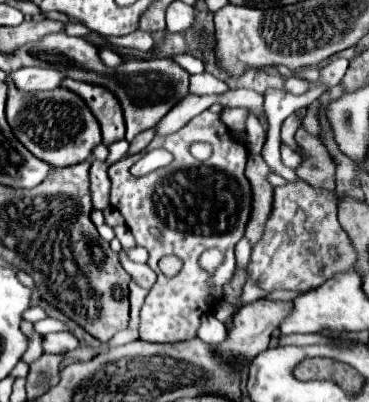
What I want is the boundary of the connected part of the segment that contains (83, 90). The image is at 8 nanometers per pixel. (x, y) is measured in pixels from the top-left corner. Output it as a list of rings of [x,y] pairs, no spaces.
[[[63,80],[61,88],[67,88],[85,100],[85,104],[89,106],[89,110],[93,112],[93,116],[101,126],[105,146],[125,138],[123,112],[117,98],[109,90],[101,90],[101,86],[93,86],[77,80]]]

